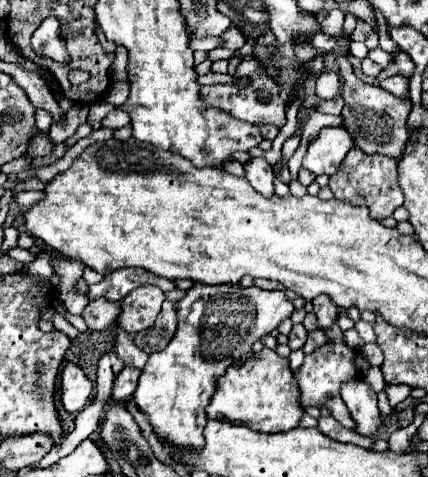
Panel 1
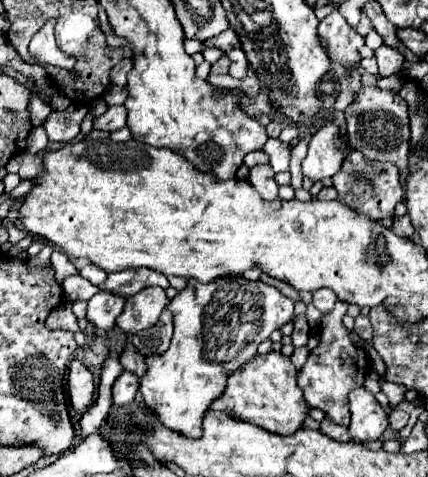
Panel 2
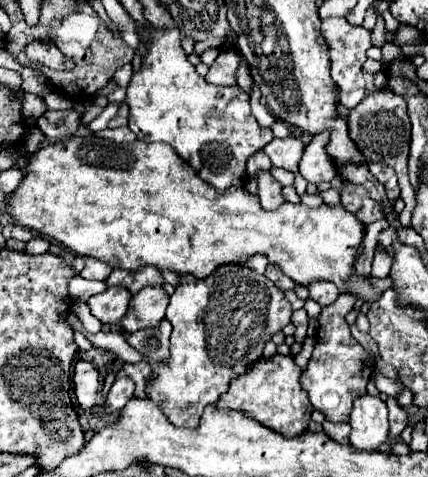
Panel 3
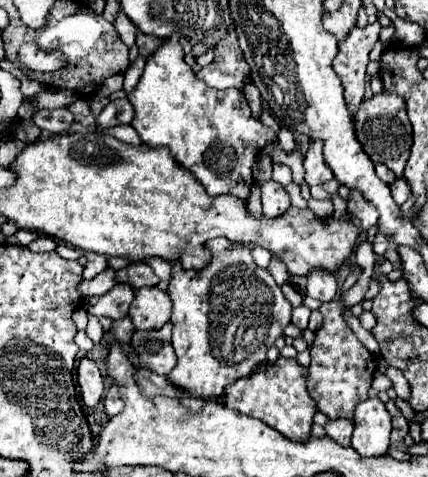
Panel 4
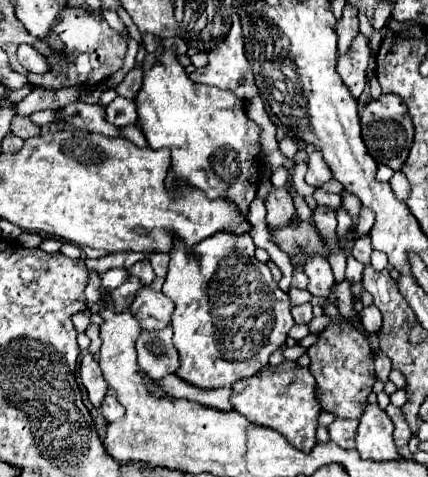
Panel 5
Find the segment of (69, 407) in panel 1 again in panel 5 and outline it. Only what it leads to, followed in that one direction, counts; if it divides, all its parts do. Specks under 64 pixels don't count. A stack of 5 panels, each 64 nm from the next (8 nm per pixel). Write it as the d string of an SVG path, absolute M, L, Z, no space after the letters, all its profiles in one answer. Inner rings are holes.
M86 354L80 360L80 380L88 392L88 400L94 406L100 406L100 402L104 400L104 396L108 392L108 384L104 382L98 360L92 354Z

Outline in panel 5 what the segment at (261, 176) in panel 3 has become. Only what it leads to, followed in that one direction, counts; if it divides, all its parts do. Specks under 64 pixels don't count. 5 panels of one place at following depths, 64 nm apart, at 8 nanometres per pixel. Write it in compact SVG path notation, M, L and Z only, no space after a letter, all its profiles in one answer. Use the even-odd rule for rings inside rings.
M272 186L270 192L266 194L264 204L266 204L266 220L268 220L270 228L282 228L296 214L294 204L292 204L292 196L286 188Z

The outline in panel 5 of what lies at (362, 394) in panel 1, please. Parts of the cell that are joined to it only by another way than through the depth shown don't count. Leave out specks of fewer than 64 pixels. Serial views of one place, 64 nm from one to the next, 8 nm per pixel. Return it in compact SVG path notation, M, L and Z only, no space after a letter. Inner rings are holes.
M366 404L364 412L360 416L360 424L356 430L356 450L364 460L398 460L398 448L392 440L392 432L394 432L394 424L388 418L388 414L378 406L378 404Z

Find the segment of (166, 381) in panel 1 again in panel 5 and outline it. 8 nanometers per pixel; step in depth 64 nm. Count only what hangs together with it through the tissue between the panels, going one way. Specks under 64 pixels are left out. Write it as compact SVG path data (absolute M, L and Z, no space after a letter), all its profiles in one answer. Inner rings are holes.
M218 232L218 236L200 242L194 248L194 256L186 256L180 242L176 242L170 254L170 270L162 292L176 304L176 310L172 314L172 340L180 354L180 368L176 370L176 376L196 388L232 388L236 380L254 376L268 364L270 354L284 344L288 330L294 326L288 294L282 292L272 280L268 266L254 258L254 248L256 246L250 236L232 236L228 232ZM222 346L228 354L232 354L228 356L228 360L220 356Z

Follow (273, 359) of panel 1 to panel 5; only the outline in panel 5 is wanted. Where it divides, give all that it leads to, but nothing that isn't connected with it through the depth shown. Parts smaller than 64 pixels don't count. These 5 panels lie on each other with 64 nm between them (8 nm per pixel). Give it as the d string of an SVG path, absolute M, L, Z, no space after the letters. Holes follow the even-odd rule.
M284 360L284 366L278 368L262 368L256 376L238 380L232 386L230 404L236 412L246 416L248 420L268 426L304 452L316 444L316 428L318 428L318 416L322 412L320 402L316 400L316 388L314 378L310 376L308 368L298 366L298 362Z

